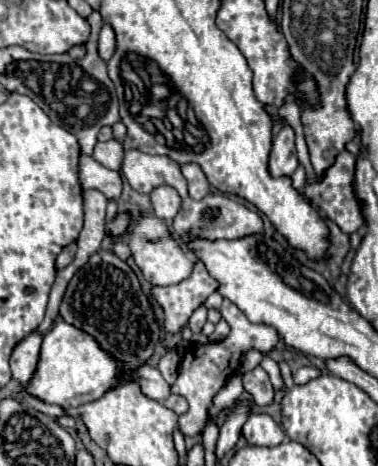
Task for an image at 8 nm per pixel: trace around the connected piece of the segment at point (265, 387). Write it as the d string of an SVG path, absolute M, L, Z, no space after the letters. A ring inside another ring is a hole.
M257 366L255 370L243 374L243 386L251 394L253 404L257 404L257 406L269 406L273 402L275 390L273 390L273 386L269 382L267 372L261 366Z

